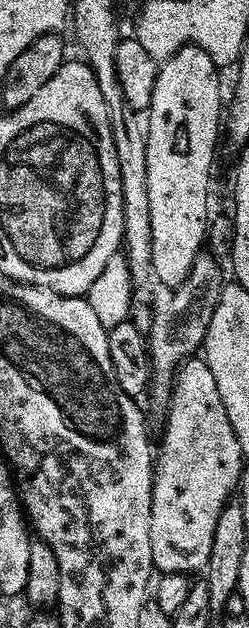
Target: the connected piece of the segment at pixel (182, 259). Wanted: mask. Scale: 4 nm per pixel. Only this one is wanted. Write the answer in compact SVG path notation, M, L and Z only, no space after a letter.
M181 48L179 52L177 52L172 59L165 61L158 69L158 81L156 82L156 90L152 94L152 102L150 103L148 109L148 117L150 116L150 124L148 120L148 131L146 133L146 137L148 138L148 198L152 202L152 272L155 272L158 275L158 280L162 284L167 284L170 287L170 290L177 290L181 287L182 283L188 278L190 271L192 270L192 266L196 262L196 258L200 255L203 255L204 248L202 248L202 243L206 240L206 227L210 224L210 175L214 172L214 155L218 152L218 132L220 136L220 129L224 124L224 100L222 104L222 84L218 81L218 75L220 75L220 69L218 65L212 62L212 58L206 53L204 50L200 50L199 48Z

